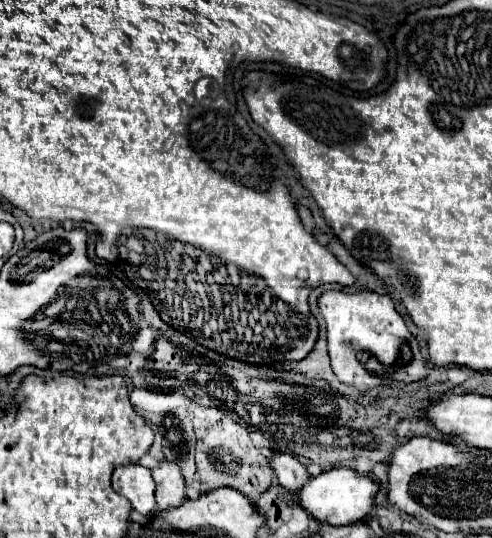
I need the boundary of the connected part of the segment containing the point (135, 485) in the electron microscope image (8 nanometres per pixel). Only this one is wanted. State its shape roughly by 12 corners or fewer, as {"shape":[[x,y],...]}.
{"shape":[[139,463],[113,471],[113,489],[141,515],[155,511],[151,471]]}

